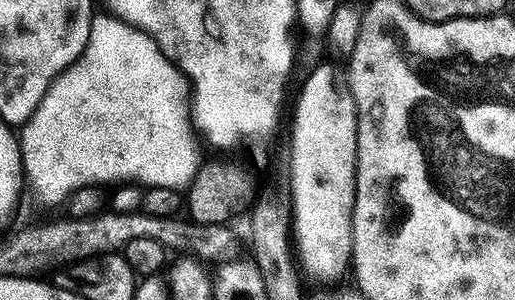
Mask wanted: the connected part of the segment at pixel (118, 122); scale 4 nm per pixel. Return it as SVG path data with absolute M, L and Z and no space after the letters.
M95 17L94 22L90 25L88 44L84 48L82 55L50 85L44 100L40 100L36 112L32 112L32 116L27 122L22 123L20 127L24 182L28 190L30 188L31 192L34 193L35 200L42 206L61 207L66 199L70 197L70 194L76 192L76 188L84 188L85 186L102 188L105 187L105 182L130 182L133 178L138 182L146 182L145 185L147 187L163 186L173 190L182 190L189 187L190 183L198 175L200 165L200 157L198 158L199 143L196 141L196 134L192 129L190 120L192 87L186 81L186 75L169 58L165 58L162 55L162 50L150 38L149 34L145 34L143 30L138 30L134 26L129 26L127 22L123 22L120 18L105 17Z

